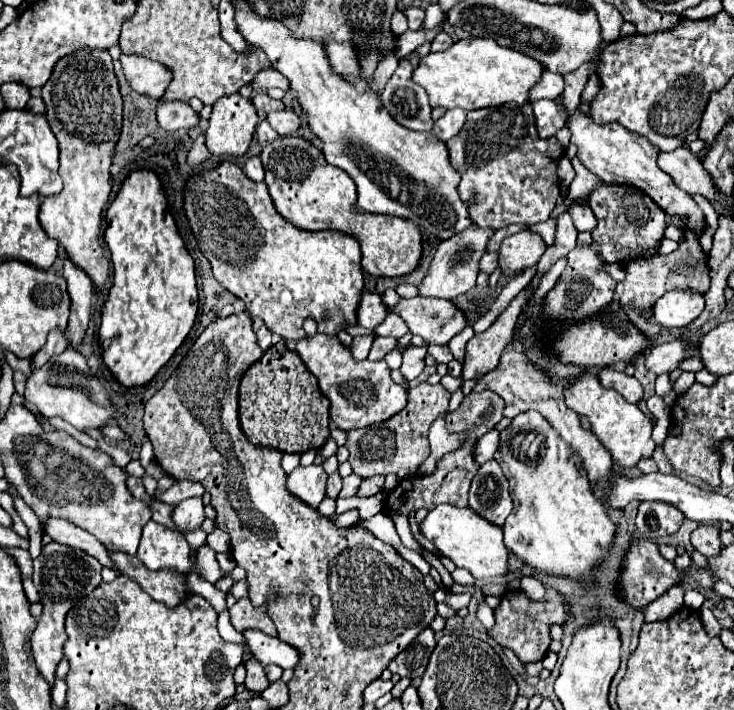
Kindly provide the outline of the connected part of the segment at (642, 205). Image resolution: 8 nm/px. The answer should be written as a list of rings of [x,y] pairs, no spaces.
[[[599,183],[589,195],[589,207],[597,217],[597,227],[591,235],[607,263],[627,263],[639,255],[657,255],[663,231],[667,227],[667,215],[645,193],[627,185]]]

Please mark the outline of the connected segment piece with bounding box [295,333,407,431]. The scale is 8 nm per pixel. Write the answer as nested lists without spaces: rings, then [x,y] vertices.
[[[309,333],[297,343],[295,351],[303,359],[305,367],[317,377],[319,391],[331,403],[329,417],[343,431],[383,423],[407,405],[407,391],[391,381],[385,361],[355,361],[349,347],[345,347],[337,337],[325,333]]]

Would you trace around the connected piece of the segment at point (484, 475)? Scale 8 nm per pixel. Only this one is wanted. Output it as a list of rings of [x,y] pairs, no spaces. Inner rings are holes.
[[[487,461],[479,467],[469,489],[469,507],[485,521],[503,527],[513,509],[507,479],[497,461]]]

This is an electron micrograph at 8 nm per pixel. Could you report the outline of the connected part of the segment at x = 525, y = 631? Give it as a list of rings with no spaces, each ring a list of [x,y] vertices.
[[[545,585],[545,597],[539,601],[531,601],[523,591],[507,591],[501,597],[501,603],[493,609],[495,625],[487,631],[501,647],[511,649],[523,665],[541,661],[551,645],[551,627],[565,625],[569,621],[569,605],[567,601],[549,585]]]

